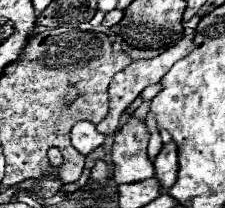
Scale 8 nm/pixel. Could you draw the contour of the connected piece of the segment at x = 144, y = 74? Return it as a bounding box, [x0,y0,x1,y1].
[96,33,194,137]

